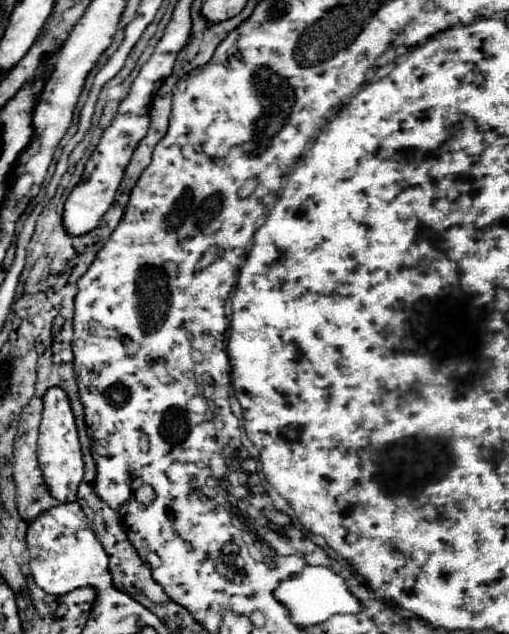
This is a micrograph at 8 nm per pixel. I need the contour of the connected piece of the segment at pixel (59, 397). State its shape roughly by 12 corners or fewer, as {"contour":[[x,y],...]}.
{"contour":[[64,389],[44,395],[38,461],[58,501],[84,475]]}

